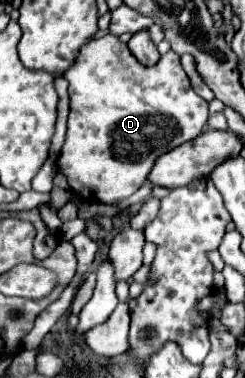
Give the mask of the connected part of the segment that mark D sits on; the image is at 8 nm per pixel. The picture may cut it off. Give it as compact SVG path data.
M104 35L88 41L78 53L78 61L64 73L70 95L66 143L58 157L60 171L68 177L70 189L76 195L114 203L130 197L146 181L154 161L170 149L198 137L208 121L208 101L192 91L190 79L180 65L180 55L168 51L160 55L158 63L144 67L116 35Z

